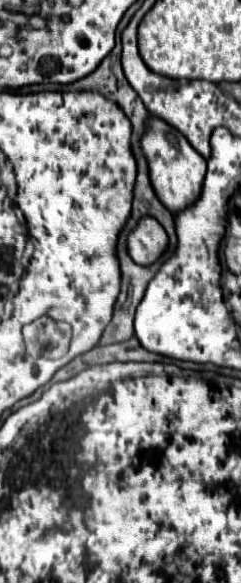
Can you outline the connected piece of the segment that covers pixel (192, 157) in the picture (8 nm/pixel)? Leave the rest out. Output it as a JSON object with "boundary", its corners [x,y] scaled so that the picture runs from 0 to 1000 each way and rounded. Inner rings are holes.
{"boundary":[[[643,202],[610,206],[610,226],[585,237],[585,250],[618,274],[627,316],[635,316],[651,340],[668,340],[668,350],[710,367],[734,367],[734,364],[768,360],[776,353],[793,353],[826,340],[817,333],[834,333],[859,274],[801,257],[801,250],[776,244],[768,233],[751,233],[734,223],[718,223],[693,209],[643,206]]]}

